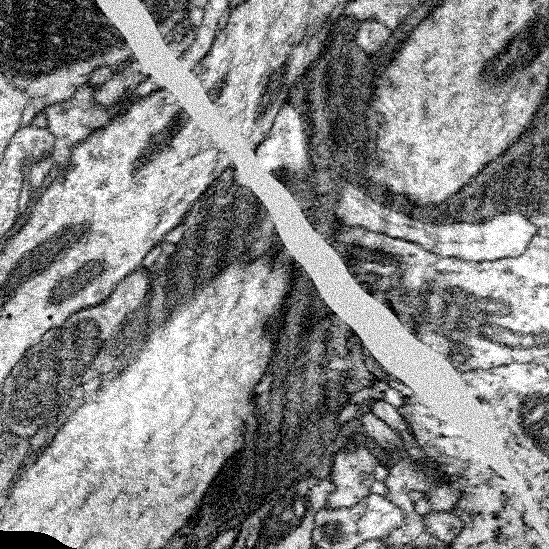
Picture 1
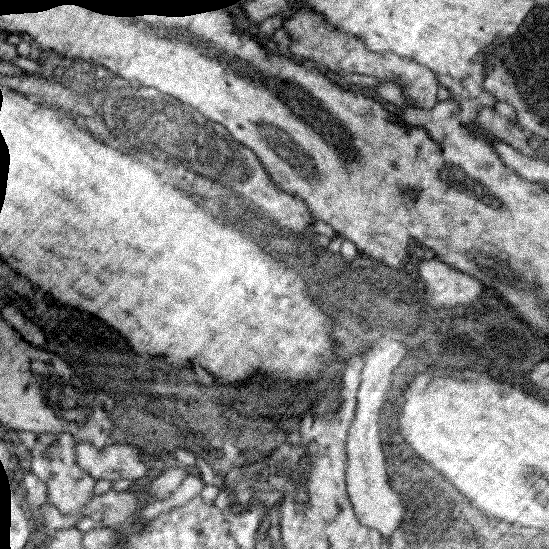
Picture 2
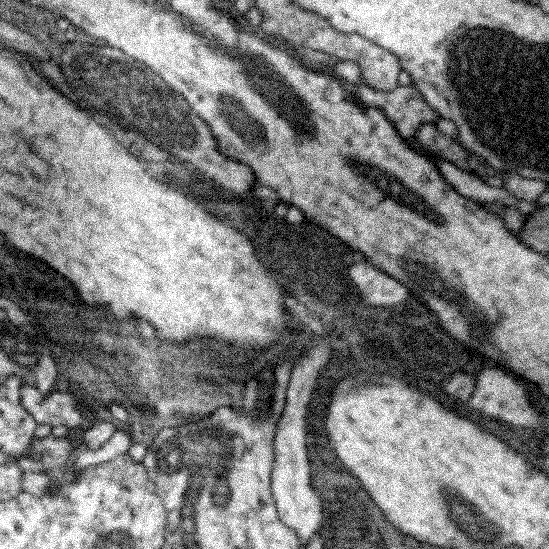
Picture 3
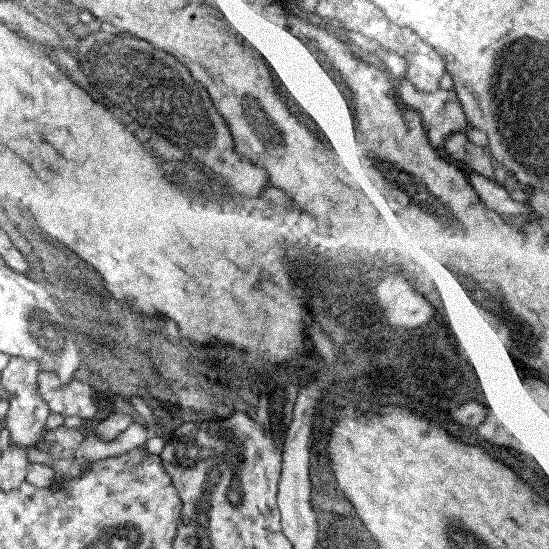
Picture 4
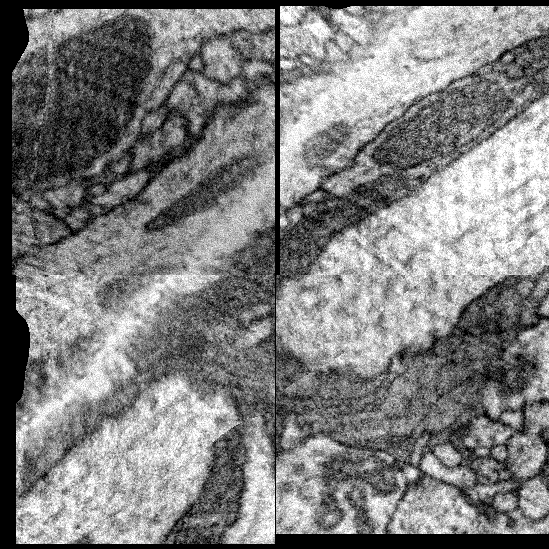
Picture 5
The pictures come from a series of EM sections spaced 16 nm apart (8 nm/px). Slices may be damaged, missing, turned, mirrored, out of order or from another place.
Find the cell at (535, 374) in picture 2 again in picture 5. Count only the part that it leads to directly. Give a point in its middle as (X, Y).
(120, 367)

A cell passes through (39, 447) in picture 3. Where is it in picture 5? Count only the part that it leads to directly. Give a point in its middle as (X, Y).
(485, 469)

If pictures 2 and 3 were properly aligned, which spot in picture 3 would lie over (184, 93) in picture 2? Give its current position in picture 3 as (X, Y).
(152, 60)

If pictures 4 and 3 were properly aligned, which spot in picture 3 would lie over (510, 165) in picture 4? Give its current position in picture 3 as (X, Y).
(481, 152)

